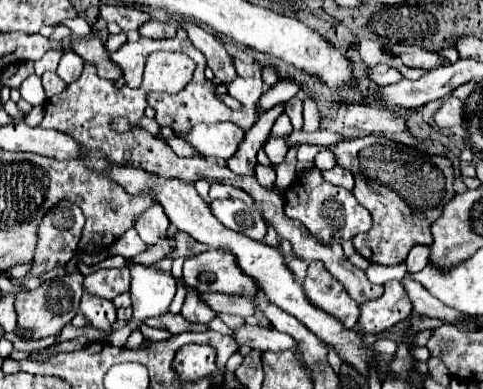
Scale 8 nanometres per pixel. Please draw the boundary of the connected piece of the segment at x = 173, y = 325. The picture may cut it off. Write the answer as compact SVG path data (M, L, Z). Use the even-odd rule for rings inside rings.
M160 315L156 319L144 319L144 325L148 327L156 327L156 329L166 329L170 331L172 335L178 335L178 333L184 333L184 331L206 331L208 327L206 325L196 325L196 323L190 323L186 321L182 315Z

